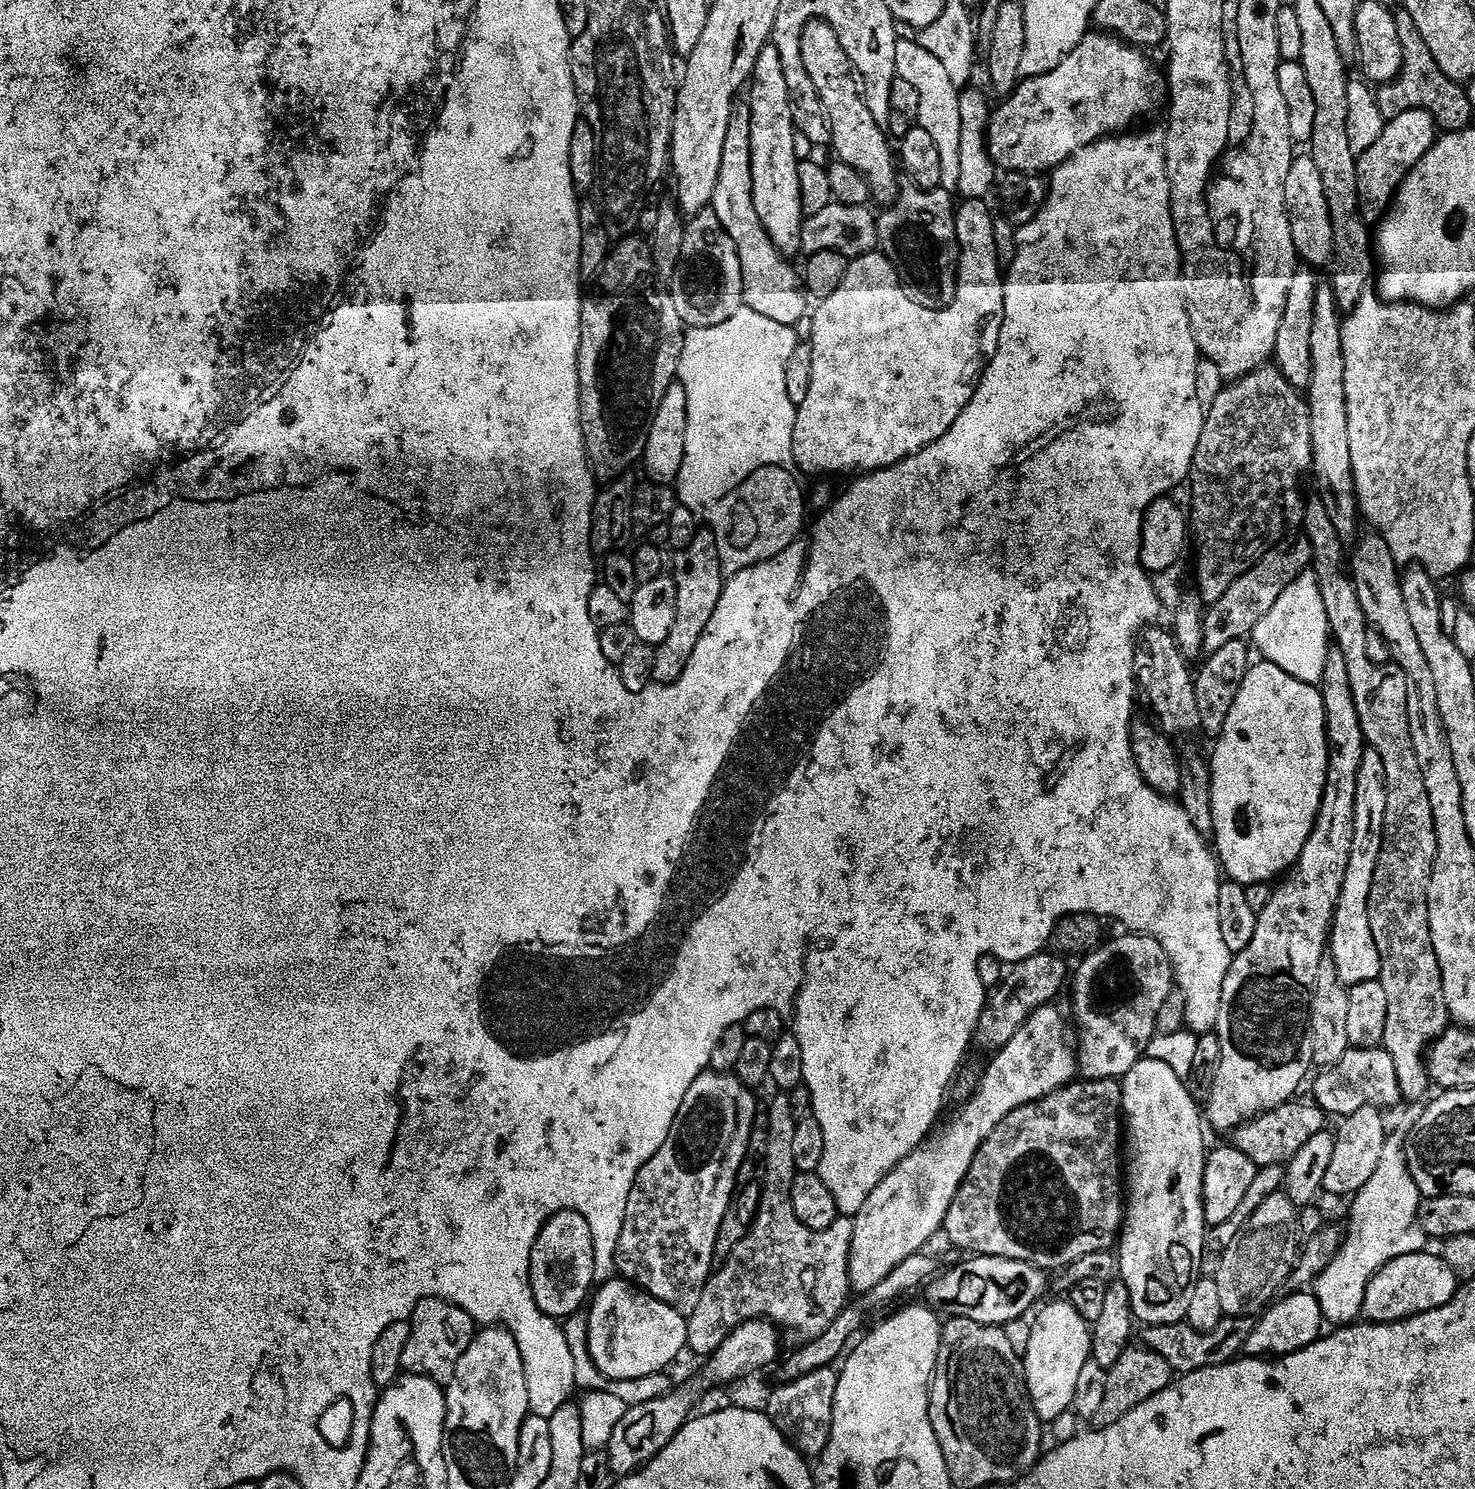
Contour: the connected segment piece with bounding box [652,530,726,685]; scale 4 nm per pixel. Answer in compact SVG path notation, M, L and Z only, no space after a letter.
M710 530L697 531L694 542L690 546L679 549L676 560L674 579L678 586L678 614L674 618L674 626L670 629L666 642L655 645L653 681L657 685L673 684L686 670L690 662L690 654L694 654L694 646L702 639L702 630L706 630L710 617L724 593L726 573L720 555L718 542Z

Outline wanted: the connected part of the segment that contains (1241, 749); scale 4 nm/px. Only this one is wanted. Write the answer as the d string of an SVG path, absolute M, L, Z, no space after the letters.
M1253 663L1248 669L1246 678L1242 678L1238 698L1234 698L1234 706L1230 706L1230 715L1226 718L1226 726L1222 730L1222 734L1215 741L1216 749L1213 750L1212 756L1210 752L1212 809L1214 810L1214 851L1220 861L1223 875L1229 881L1245 886L1275 881L1277 878L1283 877L1288 869L1298 862L1298 858L1314 830L1314 822L1318 818L1318 810L1322 806L1322 790L1326 786L1326 770L1328 769L1328 731L1326 730L1324 700L1320 697L1319 687L1315 684L1298 682L1298 678L1286 674L1286 670L1278 670L1278 666L1273 664L1259 663Z

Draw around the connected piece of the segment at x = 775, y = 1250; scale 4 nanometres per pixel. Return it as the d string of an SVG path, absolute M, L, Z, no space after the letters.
M780 1094L780 1097L777 1098L776 1101L773 1102L772 1105L768 1108L768 1144L766 1140L766 1147L763 1149L762 1152L762 1183L764 1186L764 1189L762 1190L762 1198L760 1199L760 1205L758 1206L758 1210L756 1211L756 1220L752 1224L752 1228L748 1233L746 1234L746 1238L742 1238L742 1242L738 1242L738 1246L734 1246L734 1254L730 1254L730 1258L726 1263L723 1264L721 1268L715 1269L713 1271L712 1276L708 1279L708 1284L705 1286L705 1288L702 1290L702 1298L700 1301L698 1301L698 1310L694 1310L694 1314L690 1317L687 1317L688 1321L688 1348L691 1349L691 1351L696 1351L698 1355L701 1356L701 1358L707 1358L711 1356L712 1352L714 1350L718 1350L718 1346L722 1346L722 1342L726 1342L726 1338L729 1336L732 1331L737 1328L738 1326L742 1326L746 1322L750 1322L751 1320L770 1320L773 1324L779 1326L781 1329L787 1330L787 1328L793 1328L796 1332L801 1332L802 1335L804 1335L803 1339L805 1341L813 1340L814 1338L818 1338L821 1334L828 1331L828 1328L830 1325L833 1324L835 1320L839 1318L841 1314L844 1313L845 1308L848 1307L850 1303L850 1293L852 1292L852 1283L850 1282L850 1278L848 1277L848 1255L850 1254L850 1242L854 1238L854 1226L852 1225L852 1220L848 1218L841 1218L834 1222L834 1226L830 1226L826 1230L818 1230L815 1232L814 1230L810 1230L806 1226L802 1226L802 1222L798 1222L798 1214L794 1214L794 1202L790 1198L790 1190L792 1189L792 1183L794 1182L794 1178L796 1177L797 1170L794 1166L794 1130L796 1129L796 1116L792 1112L792 1097L788 1094Z

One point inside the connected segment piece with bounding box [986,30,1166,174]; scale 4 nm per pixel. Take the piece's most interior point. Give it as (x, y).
(1104, 84)

